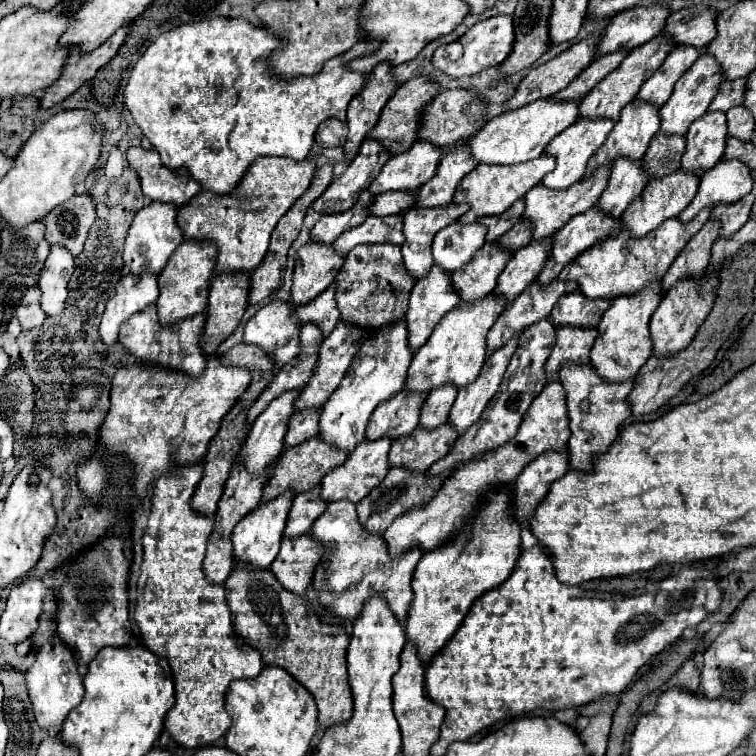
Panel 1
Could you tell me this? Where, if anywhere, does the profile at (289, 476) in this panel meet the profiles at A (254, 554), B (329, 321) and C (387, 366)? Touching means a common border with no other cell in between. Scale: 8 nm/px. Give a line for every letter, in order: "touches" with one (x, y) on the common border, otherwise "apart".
A: touches (276, 497)
B: apart
C: touches (330, 446)

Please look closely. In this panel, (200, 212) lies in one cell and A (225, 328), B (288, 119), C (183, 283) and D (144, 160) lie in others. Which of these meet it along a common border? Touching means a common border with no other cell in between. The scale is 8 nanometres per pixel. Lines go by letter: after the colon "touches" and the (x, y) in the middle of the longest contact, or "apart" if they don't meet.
A: touches (231, 273)
B: touches (249, 167)
C: touches (209, 242)
D: touches (189, 200)

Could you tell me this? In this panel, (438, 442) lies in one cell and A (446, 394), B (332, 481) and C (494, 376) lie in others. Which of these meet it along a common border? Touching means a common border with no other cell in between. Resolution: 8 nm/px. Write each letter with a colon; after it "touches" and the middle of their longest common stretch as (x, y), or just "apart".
A: touches (433, 429)
B: touches (387, 455)
C: touches (452, 428)

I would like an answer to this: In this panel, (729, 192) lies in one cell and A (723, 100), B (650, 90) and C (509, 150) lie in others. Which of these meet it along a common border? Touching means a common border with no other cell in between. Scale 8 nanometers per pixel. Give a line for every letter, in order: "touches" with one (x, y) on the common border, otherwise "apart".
A: apart
B: apart
C: apart

